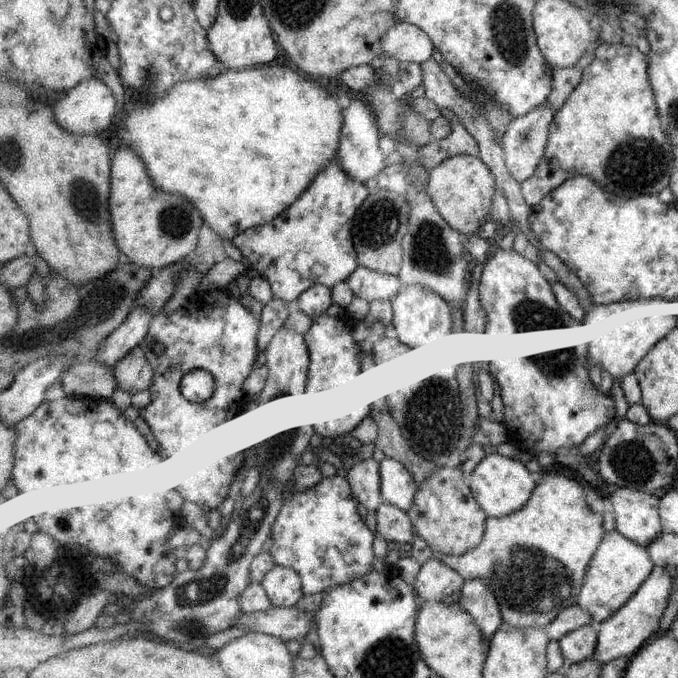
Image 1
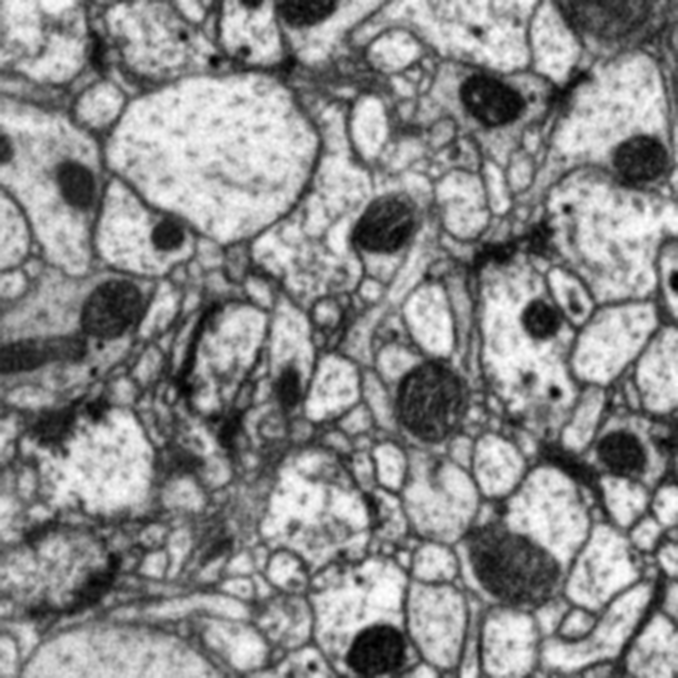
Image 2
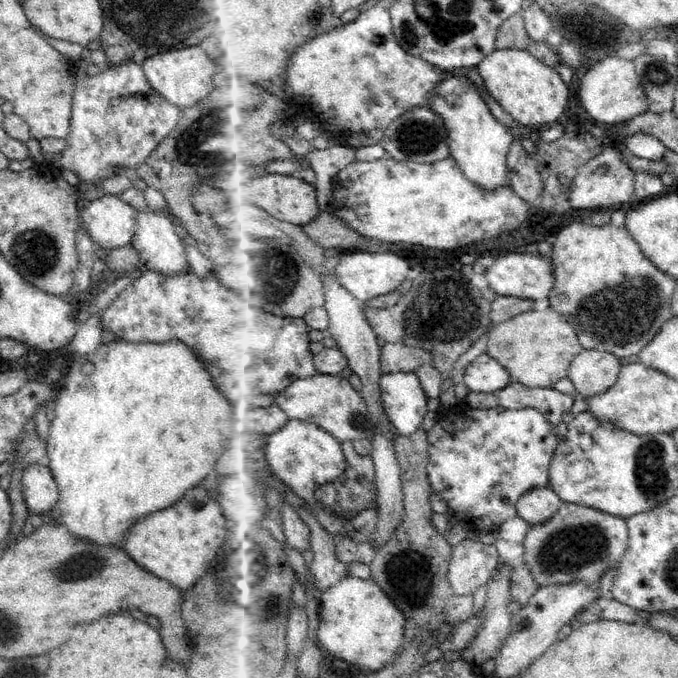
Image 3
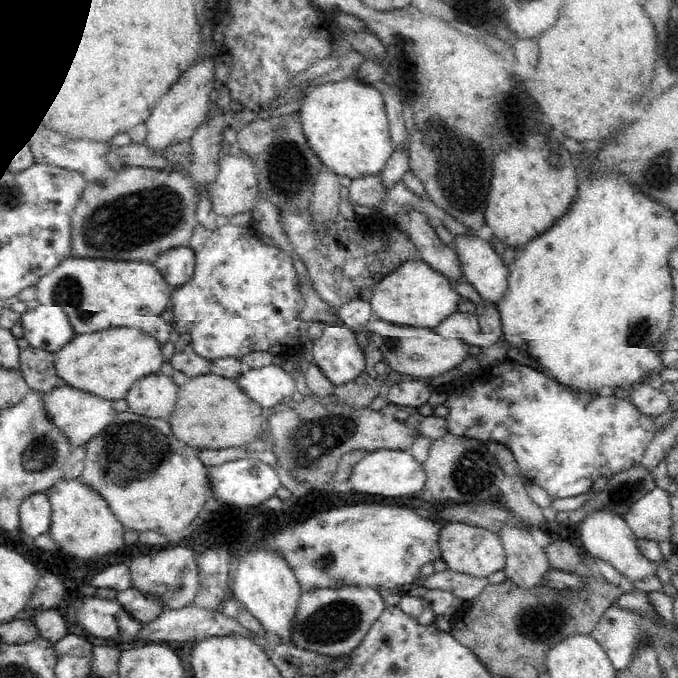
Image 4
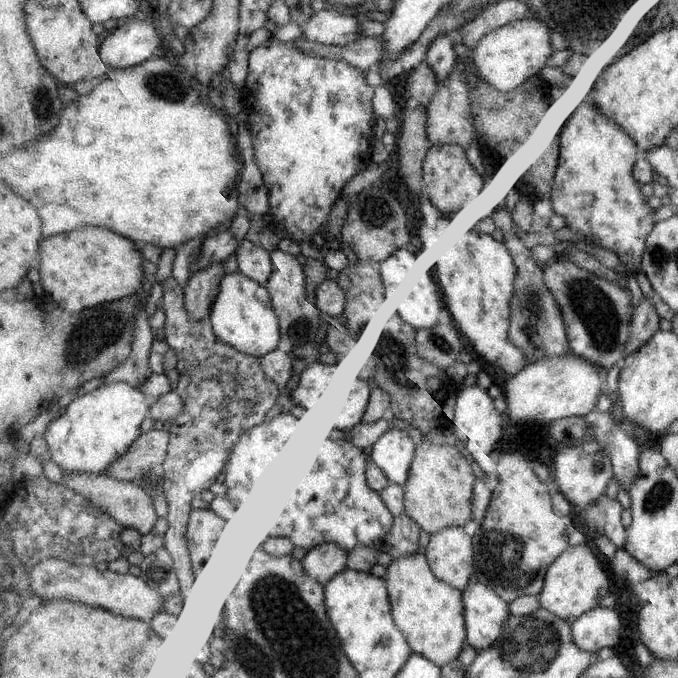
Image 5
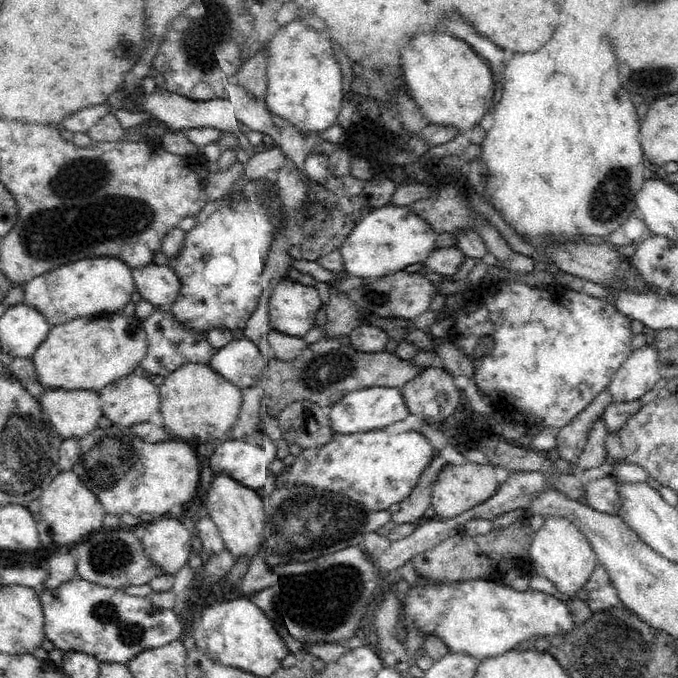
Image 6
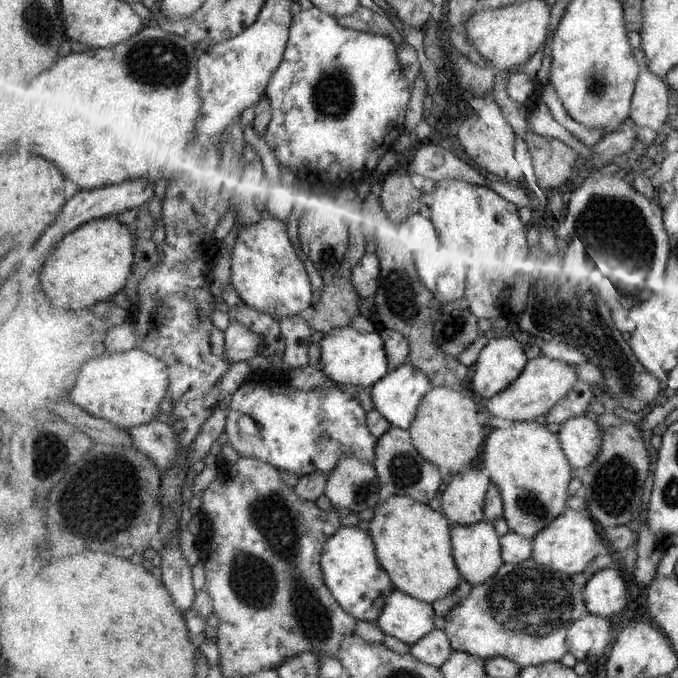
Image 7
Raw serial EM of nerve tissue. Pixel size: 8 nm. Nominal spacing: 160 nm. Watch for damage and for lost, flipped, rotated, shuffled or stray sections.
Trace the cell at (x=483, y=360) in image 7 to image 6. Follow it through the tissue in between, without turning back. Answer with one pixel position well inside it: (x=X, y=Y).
(x=253, y=469)

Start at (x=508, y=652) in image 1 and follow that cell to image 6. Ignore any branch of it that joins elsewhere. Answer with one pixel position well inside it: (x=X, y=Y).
(x=73, y=414)

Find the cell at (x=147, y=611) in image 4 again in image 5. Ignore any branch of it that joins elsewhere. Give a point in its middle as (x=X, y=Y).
(x=627, y=453)

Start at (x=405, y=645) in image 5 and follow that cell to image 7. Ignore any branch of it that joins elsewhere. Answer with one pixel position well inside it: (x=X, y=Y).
(x=350, y=561)

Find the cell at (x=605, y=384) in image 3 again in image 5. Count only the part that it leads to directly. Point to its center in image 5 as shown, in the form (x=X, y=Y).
(x=452, y=554)

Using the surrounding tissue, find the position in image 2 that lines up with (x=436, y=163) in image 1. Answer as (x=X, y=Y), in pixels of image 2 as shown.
(x=439, y=174)

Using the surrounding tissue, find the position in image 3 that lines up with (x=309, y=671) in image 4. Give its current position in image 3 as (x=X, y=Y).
(x=451, y=85)

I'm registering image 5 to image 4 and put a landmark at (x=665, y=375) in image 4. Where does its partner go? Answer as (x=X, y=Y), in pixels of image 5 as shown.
(x=220, y=66)

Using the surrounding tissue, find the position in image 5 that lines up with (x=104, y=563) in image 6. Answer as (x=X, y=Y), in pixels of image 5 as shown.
(x=594, y=527)

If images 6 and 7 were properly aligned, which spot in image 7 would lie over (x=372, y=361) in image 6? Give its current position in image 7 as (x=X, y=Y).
(x=396, y=267)

